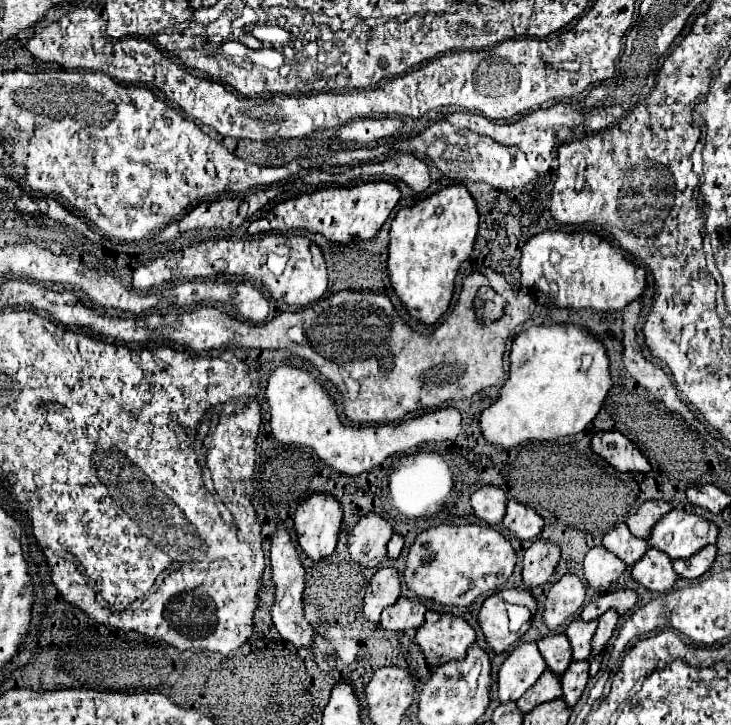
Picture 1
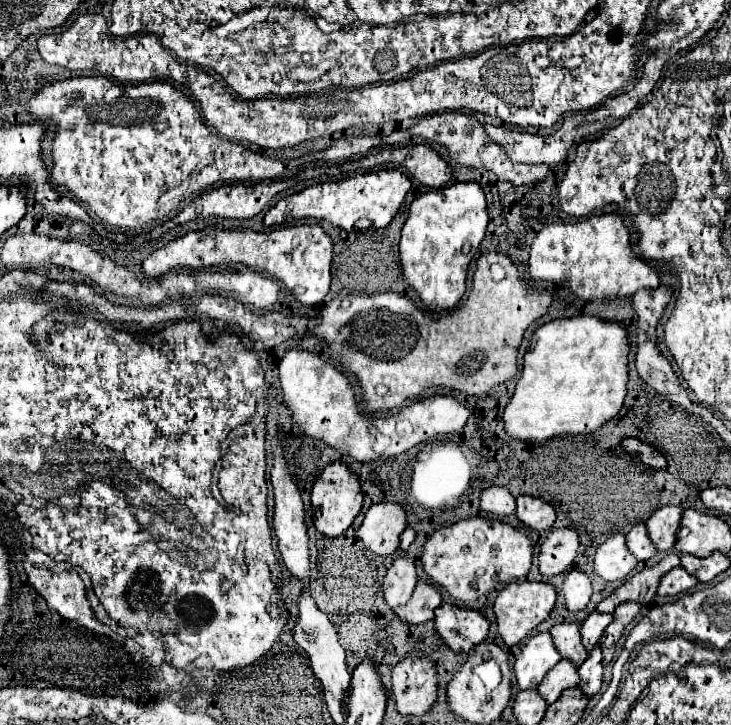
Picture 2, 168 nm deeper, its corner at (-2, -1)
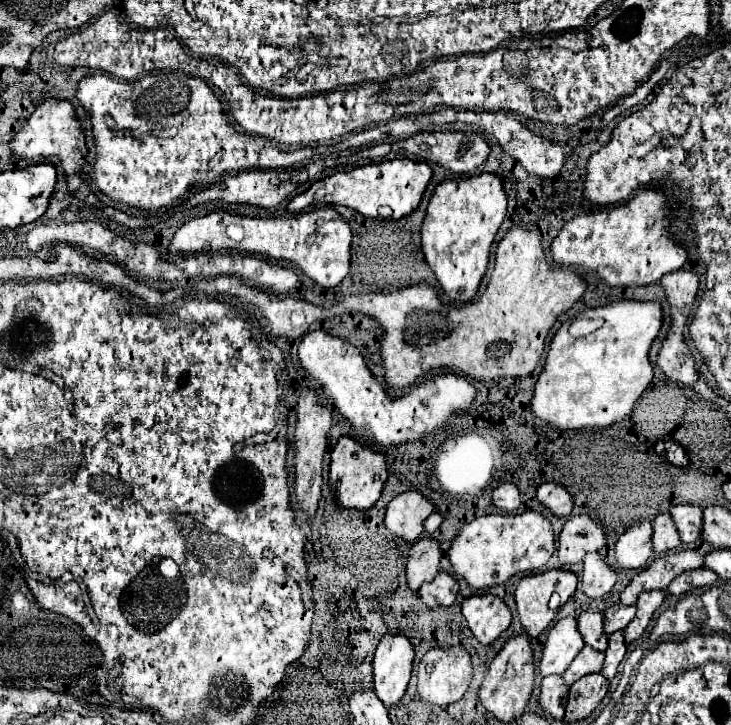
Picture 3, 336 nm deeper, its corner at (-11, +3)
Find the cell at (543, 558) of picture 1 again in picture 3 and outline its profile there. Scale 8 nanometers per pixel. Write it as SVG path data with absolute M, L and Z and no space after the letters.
M587 515L571 517L563 531L559 533L557 541L557 553L561 565L575 565L579 563L587 553L599 551L605 545L605 529L597 525Z

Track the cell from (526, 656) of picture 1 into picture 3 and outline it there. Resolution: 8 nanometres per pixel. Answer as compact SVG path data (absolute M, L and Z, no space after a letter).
M575 617L559 619L543 643L543 655L539 661L541 677L561 675L583 645L585 643L577 631L577 619Z

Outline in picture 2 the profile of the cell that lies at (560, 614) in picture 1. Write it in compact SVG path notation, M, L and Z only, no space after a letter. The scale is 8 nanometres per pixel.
M572 569L568 575L566 575L566 581L564 581L564 597L566 597L566 607L570 611L580 611L588 605L590 597L592 597L592 583L590 583L590 577L582 571L576 571Z

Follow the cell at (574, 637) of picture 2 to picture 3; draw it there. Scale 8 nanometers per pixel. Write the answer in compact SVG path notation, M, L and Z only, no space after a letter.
M581 613L577 627L587 645L597 651L607 649L607 635L603 633L603 613Z

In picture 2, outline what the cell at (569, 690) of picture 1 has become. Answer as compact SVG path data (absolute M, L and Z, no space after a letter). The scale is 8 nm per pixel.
M600 645L592 649L592 655L578 667L580 671L580 689L586 693L586 695L596 695L602 687L602 681L604 681L604 667L602 667L602 651L600 651Z

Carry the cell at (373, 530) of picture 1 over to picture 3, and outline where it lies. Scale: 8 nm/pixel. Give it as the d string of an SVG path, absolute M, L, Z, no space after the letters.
M417 491L393 497L385 509L385 529L405 541L417 541L423 533L423 521L433 513L433 505Z

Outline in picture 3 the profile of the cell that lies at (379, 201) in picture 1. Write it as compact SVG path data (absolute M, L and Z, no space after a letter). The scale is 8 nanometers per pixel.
M393 159L393 161L371 163L365 167L357 167L349 173L335 173L323 181L313 183L307 191L295 195L289 201L287 211L299 213L299 211L305 211L307 207L317 207L317 205L323 205L323 207L345 205L345 207L355 209L363 217L377 219L377 209L381 205L387 205L392 209L390 219L397 221L405 215L409 215L413 209L417 209L429 179L431 179L431 169L427 163L417 163L411 159Z

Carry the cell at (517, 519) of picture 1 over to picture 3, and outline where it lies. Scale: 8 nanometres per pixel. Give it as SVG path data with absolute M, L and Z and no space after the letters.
M551 481L551 483L543 483L537 489L537 501L547 507L555 517L567 517L571 515L573 509L573 499L571 495L565 491L563 485Z

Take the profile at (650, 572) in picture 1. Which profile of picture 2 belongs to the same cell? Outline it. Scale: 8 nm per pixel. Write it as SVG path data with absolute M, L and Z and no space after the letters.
M676 567L674 571L666 573L660 581L660 587L658 587L658 595L660 597L666 597L666 595L678 595L682 591L688 591L692 589L694 585L698 583L698 579L694 575L690 575L684 567Z

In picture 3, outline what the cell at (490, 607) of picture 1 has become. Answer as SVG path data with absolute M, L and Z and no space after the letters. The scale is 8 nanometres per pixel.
M551 569L547 573L523 577L519 581L519 585L515 589L515 603L517 603L517 613L521 619L521 625L529 637L539 637L549 627L549 623L553 621L553 617L557 615L561 605L575 593L575 587L577 587L577 577L565 569Z

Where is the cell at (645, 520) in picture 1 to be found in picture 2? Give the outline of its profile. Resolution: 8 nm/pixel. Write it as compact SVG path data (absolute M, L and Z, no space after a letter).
M666 505L662 509L658 509L648 521L646 521L646 529L650 539L654 541L656 549L660 553L670 551L676 543L676 533L680 527L680 519L682 519L682 507L674 507L674 505Z

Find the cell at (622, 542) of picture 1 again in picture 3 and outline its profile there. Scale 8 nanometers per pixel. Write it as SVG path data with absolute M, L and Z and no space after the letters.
M669 513L657 515L653 519L653 525L655 525L655 531L651 535L651 543L653 543L653 551L655 553L665 553L665 551L671 551L671 549L681 545L679 533L677 533Z

